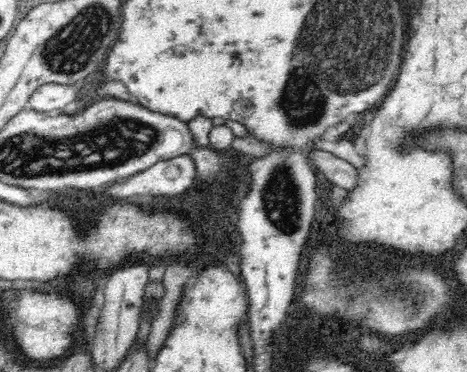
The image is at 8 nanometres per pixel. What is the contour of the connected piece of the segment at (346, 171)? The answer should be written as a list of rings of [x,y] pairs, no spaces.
[[[323,150],[311,152],[309,162],[315,168],[319,168],[323,172],[323,176],[329,178],[339,188],[352,191],[356,187],[355,184],[357,184],[360,176],[357,176],[355,166],[333,156],[331,152],[323,152]]]

